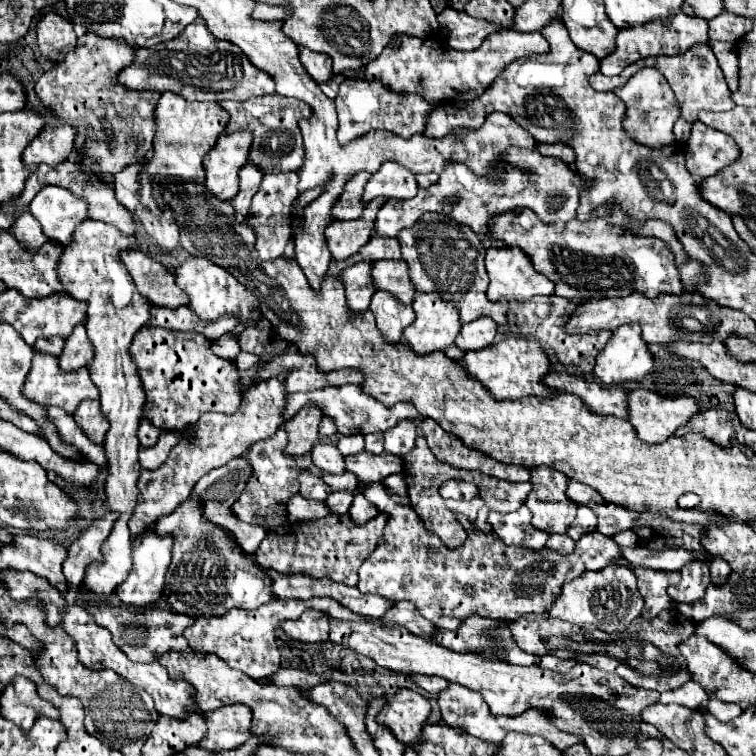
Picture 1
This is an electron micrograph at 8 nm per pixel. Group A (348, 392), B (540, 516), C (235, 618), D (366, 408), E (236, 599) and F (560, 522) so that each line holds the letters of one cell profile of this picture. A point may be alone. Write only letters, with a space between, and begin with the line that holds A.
A D
B F
C
E

